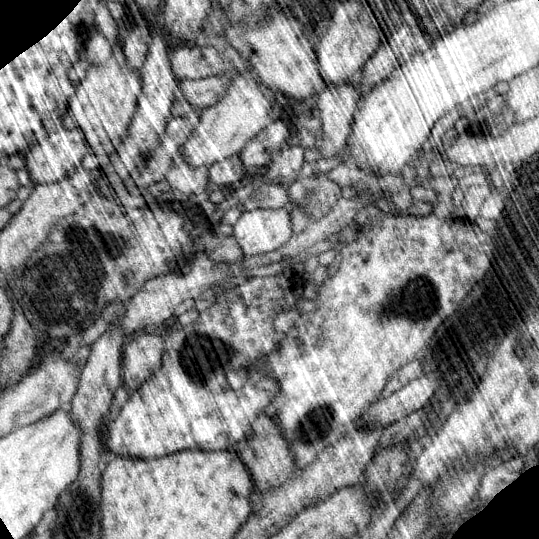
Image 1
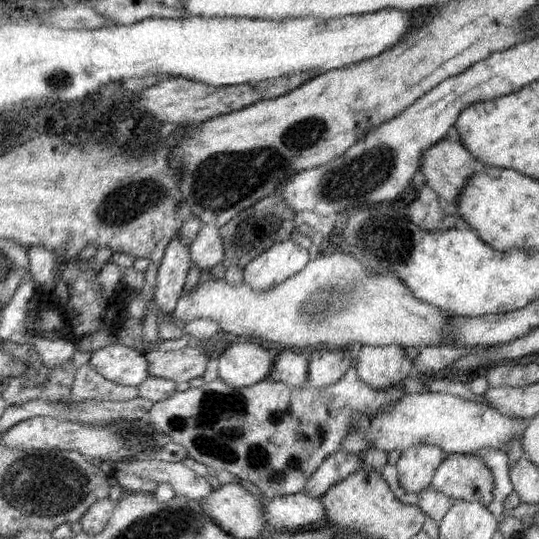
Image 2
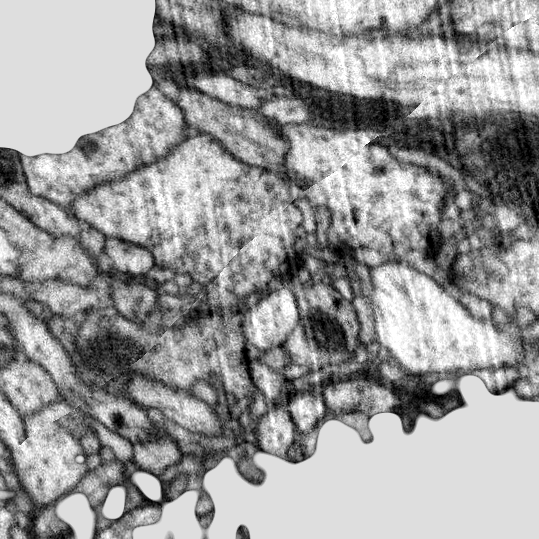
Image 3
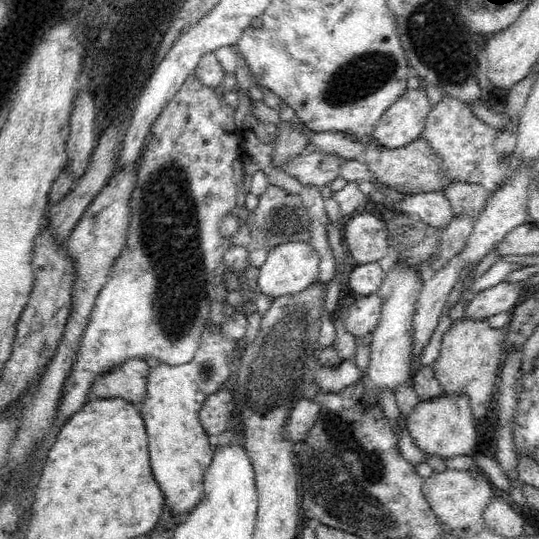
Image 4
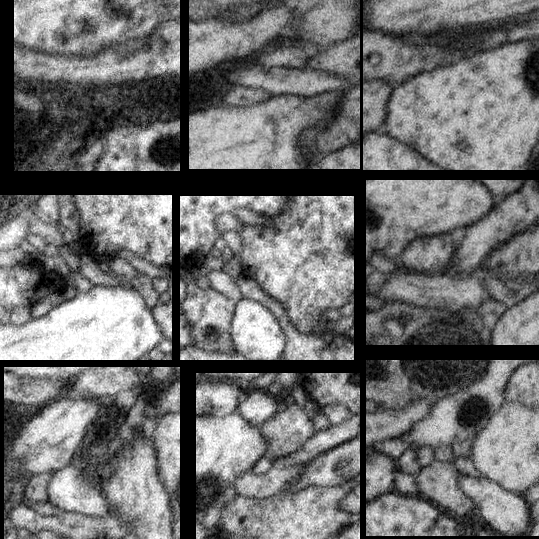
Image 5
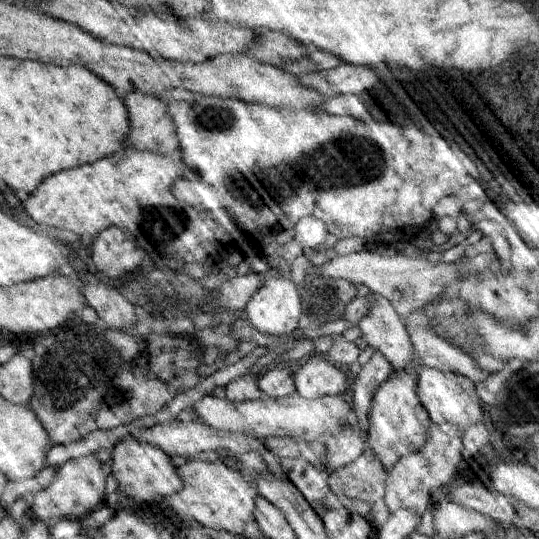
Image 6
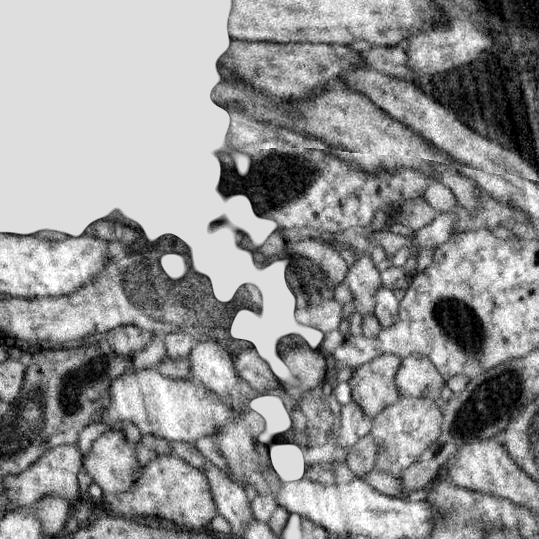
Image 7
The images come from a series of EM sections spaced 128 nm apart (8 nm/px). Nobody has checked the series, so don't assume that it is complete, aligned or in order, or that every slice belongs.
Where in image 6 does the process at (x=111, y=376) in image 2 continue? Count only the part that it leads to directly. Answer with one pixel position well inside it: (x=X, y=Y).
(x=450, y=398)

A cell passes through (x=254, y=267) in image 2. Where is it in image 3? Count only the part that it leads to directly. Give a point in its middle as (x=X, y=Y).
(x=266, y=324)

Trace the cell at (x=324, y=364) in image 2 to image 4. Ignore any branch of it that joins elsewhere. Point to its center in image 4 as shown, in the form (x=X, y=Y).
(x=363, y=318)

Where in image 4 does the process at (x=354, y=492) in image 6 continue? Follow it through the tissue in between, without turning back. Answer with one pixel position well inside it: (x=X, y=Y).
(x=467, y=201)

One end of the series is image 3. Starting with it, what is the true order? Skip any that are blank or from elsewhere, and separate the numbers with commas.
3, 5, 1, 6, 4, 7, 2

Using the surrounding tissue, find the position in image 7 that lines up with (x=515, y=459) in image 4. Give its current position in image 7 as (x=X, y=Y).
(x=102, y=536)

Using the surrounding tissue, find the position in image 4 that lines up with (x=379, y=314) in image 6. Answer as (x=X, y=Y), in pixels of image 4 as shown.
(x=318, y=163)

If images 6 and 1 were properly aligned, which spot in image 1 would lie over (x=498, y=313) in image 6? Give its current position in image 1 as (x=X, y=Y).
(x=439, y=105)

